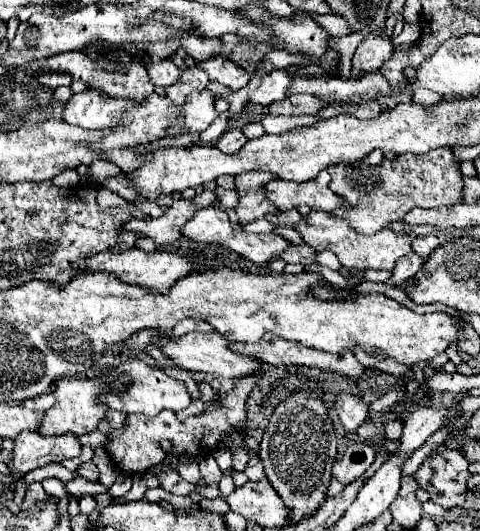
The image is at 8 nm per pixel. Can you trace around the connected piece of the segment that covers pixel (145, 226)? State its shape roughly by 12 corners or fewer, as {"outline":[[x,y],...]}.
{"outline":[[214,193],[180,197],[158,219],[130,219],[124,231],[150,237],[160,247],[180,239],[180,227]]}

